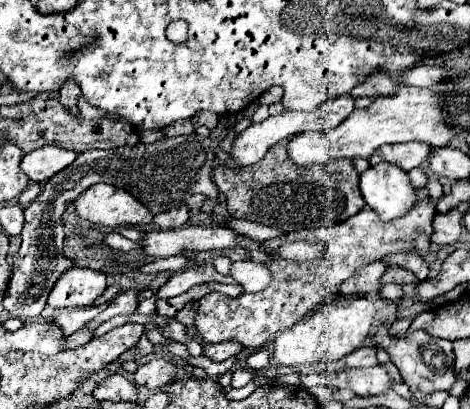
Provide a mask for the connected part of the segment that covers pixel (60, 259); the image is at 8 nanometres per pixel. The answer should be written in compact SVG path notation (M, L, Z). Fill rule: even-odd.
M196 133L162 139L150 145L140 143L136 147L118 147L106 151L96 149L78 155L72 165L50 177L44 183L40 195L24 209L26 219L22 229L22 247L16 253L12 279L4 297L4 309L22 321L34 319L42 313L54 283L66 269L72 267L72 261L62 253L64 223L60 215L90 185L110 183L118 189L124 189L142 201L154 215L158 215L186 205L186 201L196 193L216 199L218 189L212 181L214 159L216 151L212 149L212 137L200 137Z

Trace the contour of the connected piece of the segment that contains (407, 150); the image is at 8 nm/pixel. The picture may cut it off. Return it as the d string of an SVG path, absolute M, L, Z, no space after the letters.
M400 143L400 145L382 145L370 157L370 165L378 165L380 161L394 163L404 171L420 167L430 153L430 145L424 143Z

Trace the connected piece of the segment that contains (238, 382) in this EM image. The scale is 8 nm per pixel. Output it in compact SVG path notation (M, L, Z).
M237 369L232 373L232 388L238 389L244 387L252 378L254 378L256 372L252 369Z

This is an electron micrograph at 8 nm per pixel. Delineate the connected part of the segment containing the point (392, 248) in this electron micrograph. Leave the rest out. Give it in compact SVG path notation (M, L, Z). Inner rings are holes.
M428 197L420 199L404 217L394 221L380 221L372 209L362 209L350 219L336 223L332 227L320 229L304 229L284 237L276 237L268 241L268 247L280 247L288 241L308 239L326 245L326 253L322 259L312 261L286 261L274 255L274 261L268 263L272 271L272 283L258 293L244 293L236 299L230 299L222 293L208 293L198 301L196 313L196 329L208 343L224 343L236 341L244 349L258 349L266 341L270 341L278 331L284 331L298 323L308 311L312 311L318 303L338 293L338 287L344 279L348 279L354 269L364 267L372 261L382 259L388 253L398 253L404 249L412 249L412 241L422 233L432 233L432 217L436 215L436 203ZM288 277L294 277L288 281Z

